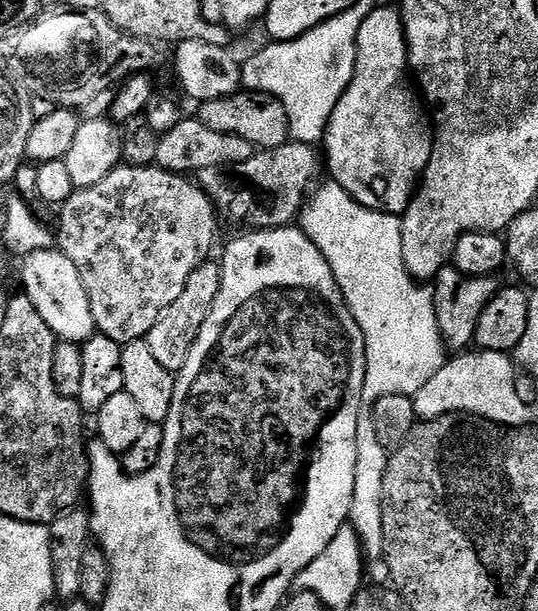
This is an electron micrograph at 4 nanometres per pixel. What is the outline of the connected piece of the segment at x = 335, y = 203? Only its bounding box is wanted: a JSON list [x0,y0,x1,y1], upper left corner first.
[301,180,445,458]

